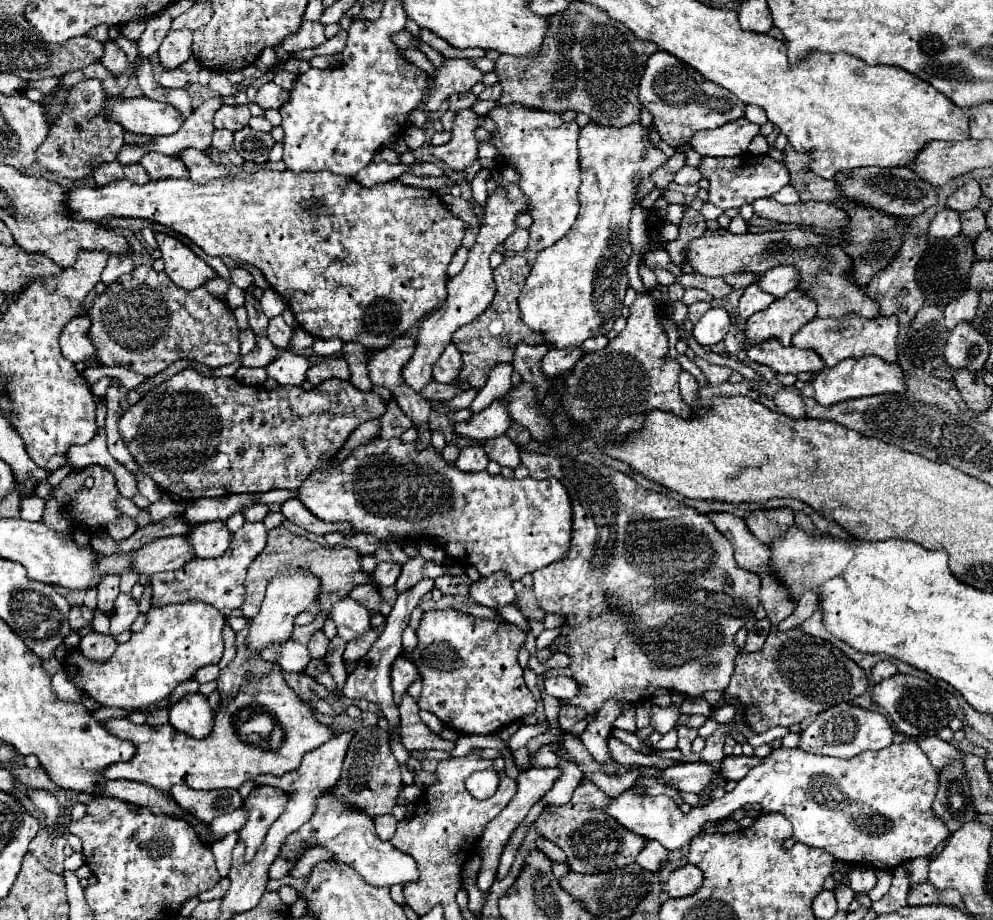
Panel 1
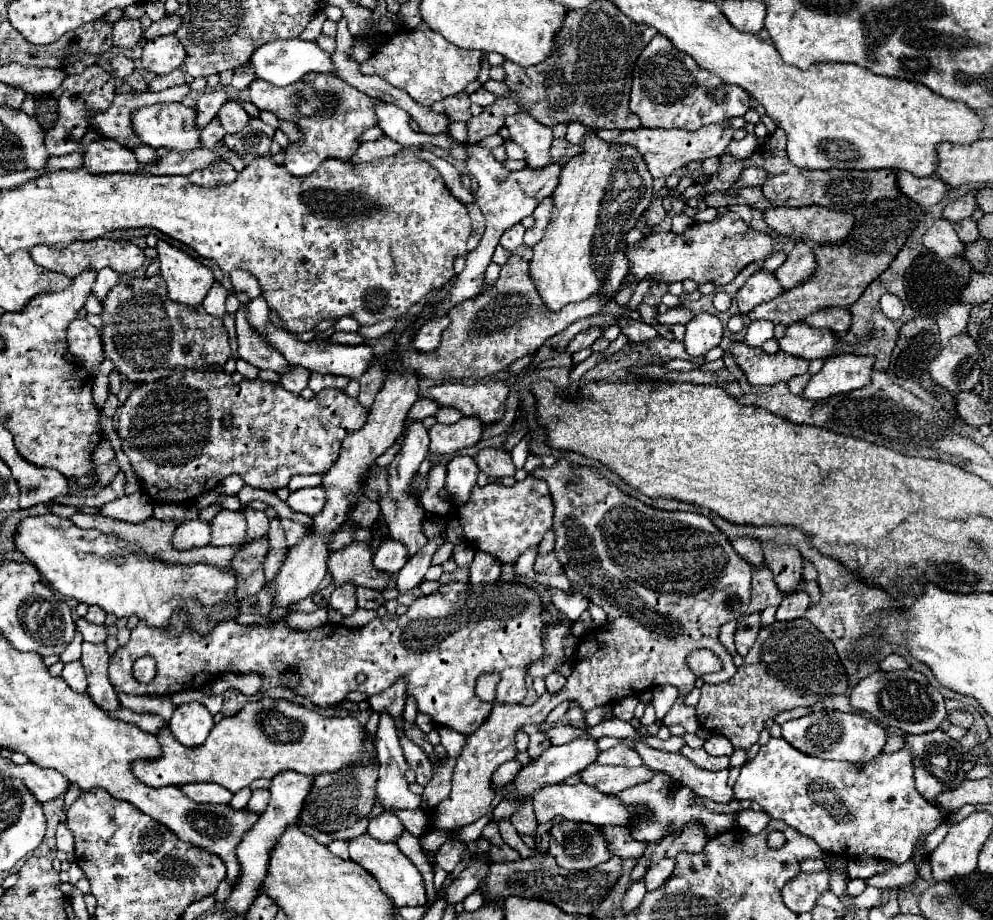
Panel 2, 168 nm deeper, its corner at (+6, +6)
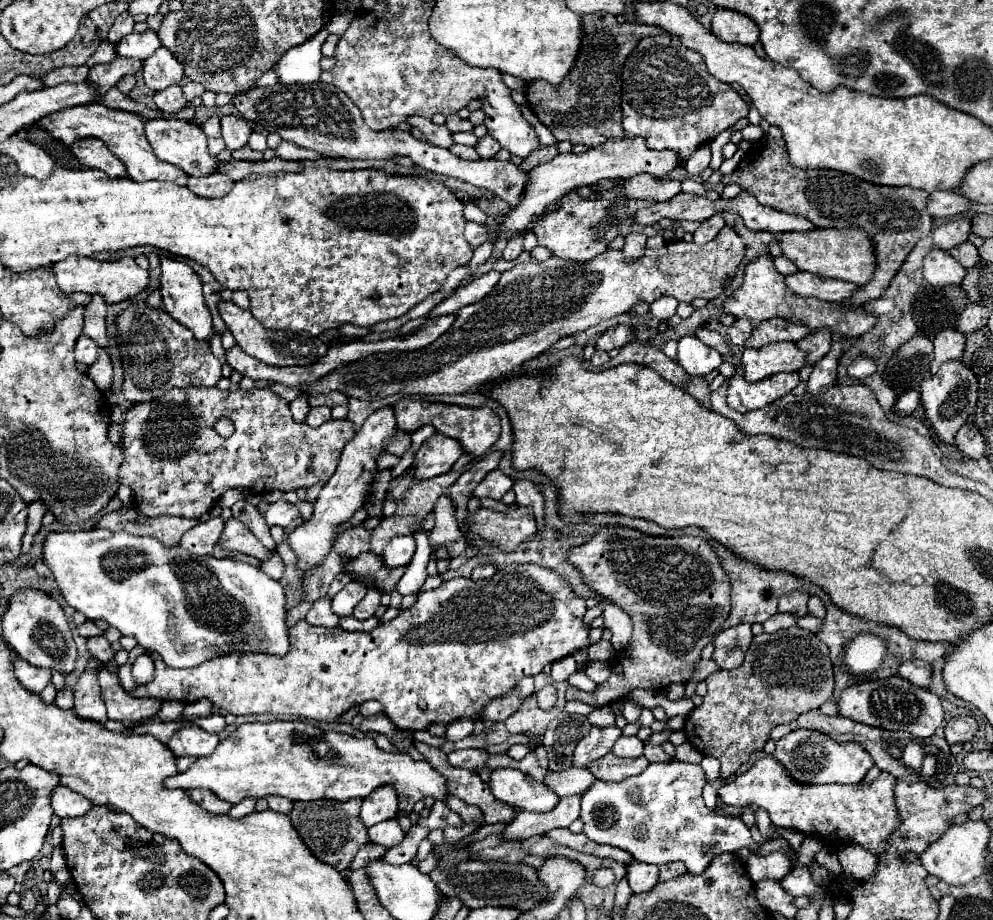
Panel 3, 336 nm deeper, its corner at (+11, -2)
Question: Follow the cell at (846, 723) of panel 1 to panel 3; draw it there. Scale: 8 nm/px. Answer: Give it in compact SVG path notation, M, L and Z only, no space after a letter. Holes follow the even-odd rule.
M792 730L786 736L782 736L776 742L774 758L788 770L788 774L798 782L808 784L856 784L862 782L866 772L872 768L872 758L866 750L860 748L860 744L836 744L834 740L828 740L822 732L812 730Z

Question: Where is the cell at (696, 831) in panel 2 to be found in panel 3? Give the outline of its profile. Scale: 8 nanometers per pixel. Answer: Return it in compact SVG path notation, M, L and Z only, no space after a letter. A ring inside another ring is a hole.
M668 862L668 864L662 864L660 866L660 880L670 880L670 878L676 878L680 874L686 872L686 866L684 862Z

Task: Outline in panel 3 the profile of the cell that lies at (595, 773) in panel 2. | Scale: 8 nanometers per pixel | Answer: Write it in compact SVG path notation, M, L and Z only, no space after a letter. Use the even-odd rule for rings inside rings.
M568 768L560 772L548 772L546 786L554 790L558 796L582 796L592 784L596 776L588 768Z

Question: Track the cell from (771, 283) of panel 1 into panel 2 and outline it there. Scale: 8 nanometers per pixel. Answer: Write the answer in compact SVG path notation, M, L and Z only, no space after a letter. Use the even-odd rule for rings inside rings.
M797 242L787 256L787 262L775 272L779 282L789 290L803 284L815 272L815 250L809 248L805 242Z

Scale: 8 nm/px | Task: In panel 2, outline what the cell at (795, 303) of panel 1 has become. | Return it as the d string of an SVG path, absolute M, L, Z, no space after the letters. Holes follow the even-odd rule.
M777 128L773 134L769 134L769 140L753 152L751 158L735 160L729 154L721 156L719 170L709 178L709 182L705 182L703 186L687 188L683 191L683 196L693 198L707 192L727 190L735 184L745 168L755 166L767 172L763 192L767 200L773 200L773 204L777 206L803 208L809 206L809 194L814 194L814 202L819 206L845 213L857 210L857 222L851 232L851 240L837 248L817 246L817 276L813 276L813 280L801 284L803 288L791 288L783 292L777 300L761 304L747 314L751 320L769 320L773 324L791 326L805 320L805 316L811 312L825 308L849 308L851 304L855 304L865 288L873 280L877 280L877 276L881 276L881 272L885 272L885 268L895 260L905 240L923 220L925 210L899 190L897 170L807 170L795 166L789 160L789 156L785 154L785 142L785 132Z

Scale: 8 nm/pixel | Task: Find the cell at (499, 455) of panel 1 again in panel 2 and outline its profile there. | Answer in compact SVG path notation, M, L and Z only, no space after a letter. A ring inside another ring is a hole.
M485 448L475 458L481 472L485 472L489 478L503 478L503 476L515 476L515 466L511 462L509 452L501 448Z

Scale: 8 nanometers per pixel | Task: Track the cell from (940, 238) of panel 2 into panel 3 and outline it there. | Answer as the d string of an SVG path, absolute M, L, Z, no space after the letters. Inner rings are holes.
M932 248L928 256L924 256L924 278L932 286L960 284L966 276L966 268L958 264L948 252L942 248Z

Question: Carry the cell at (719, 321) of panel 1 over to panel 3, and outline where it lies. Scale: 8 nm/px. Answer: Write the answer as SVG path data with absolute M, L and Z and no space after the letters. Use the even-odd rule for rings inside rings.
M684 336L678 342L678 364L692 376L704 376L716 370L722 364L722 358L716 350L708 348L696 336Z

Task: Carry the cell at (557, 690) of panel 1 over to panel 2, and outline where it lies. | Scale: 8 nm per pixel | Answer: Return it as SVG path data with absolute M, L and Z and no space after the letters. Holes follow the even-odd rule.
M553 672L545 678L545 682L547 682L547 692L559 692L565 684L565 678L559 672Z

